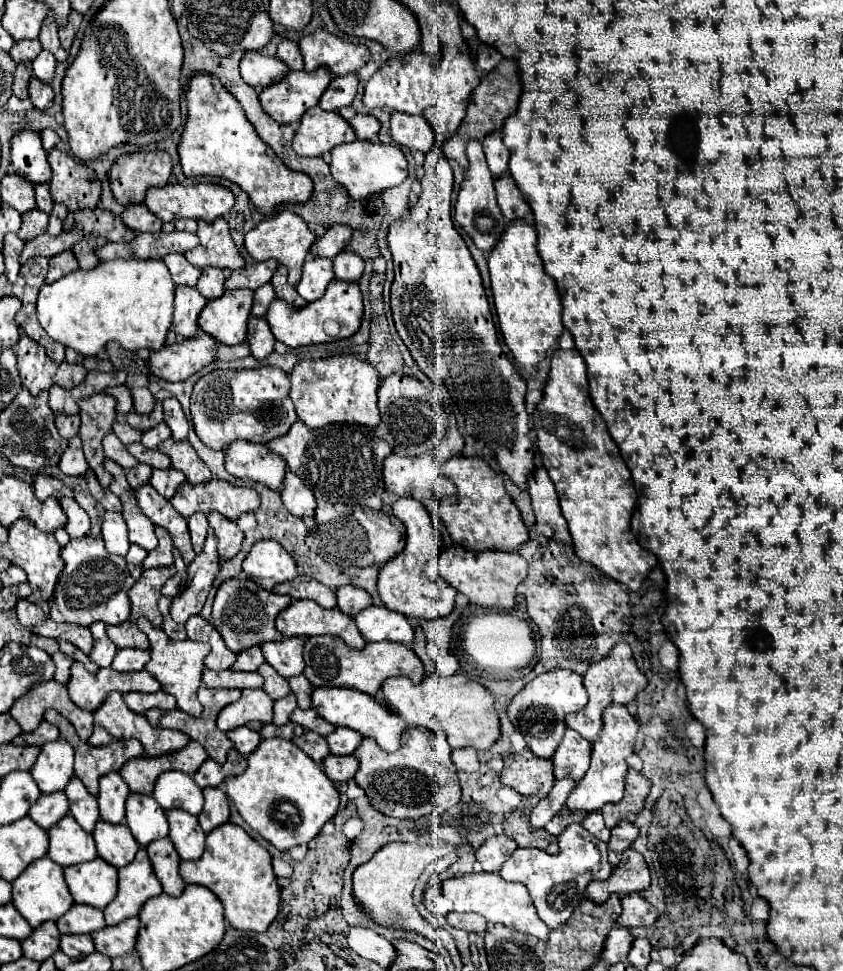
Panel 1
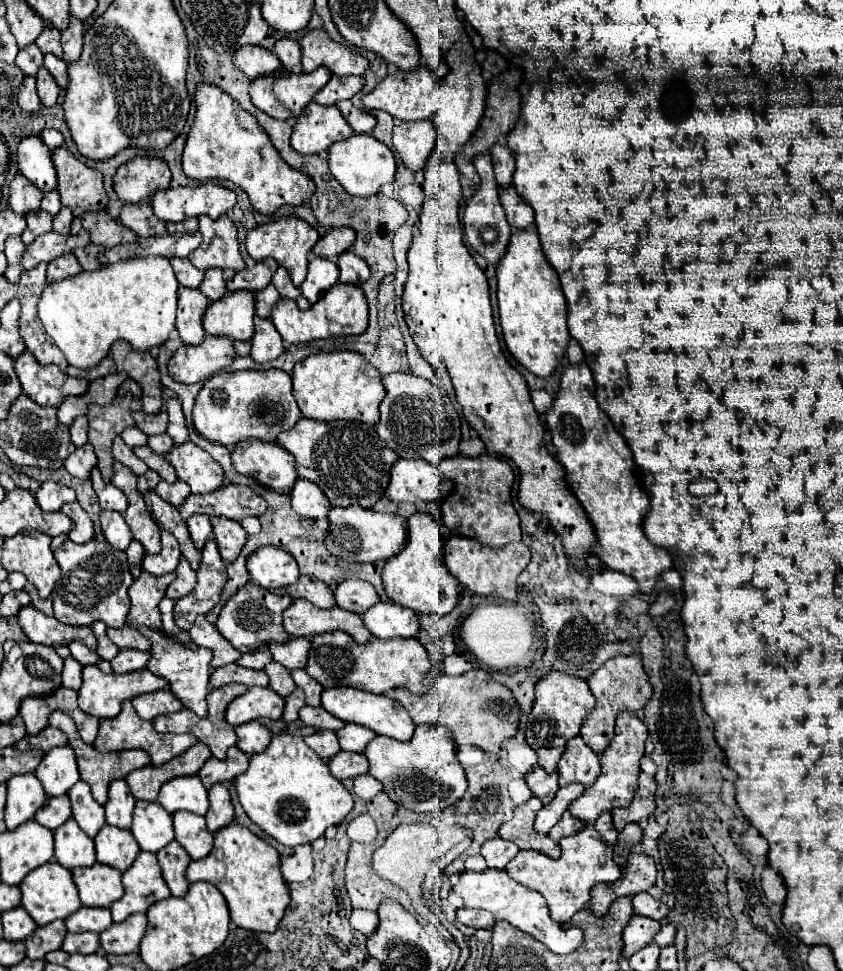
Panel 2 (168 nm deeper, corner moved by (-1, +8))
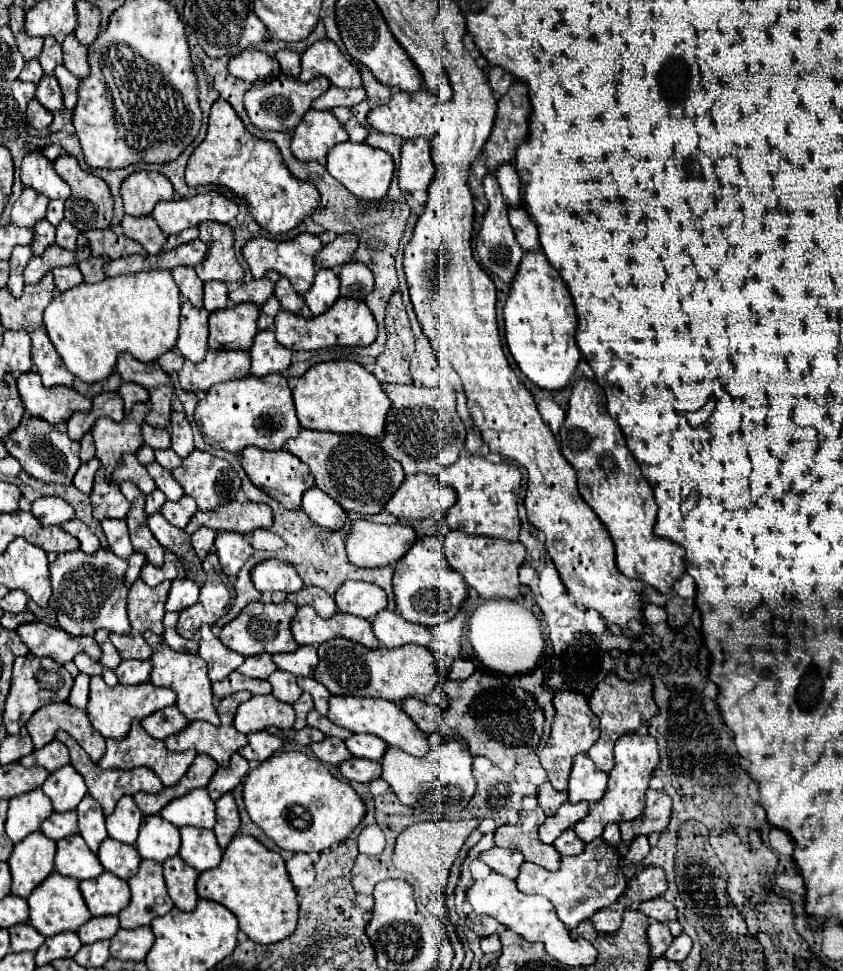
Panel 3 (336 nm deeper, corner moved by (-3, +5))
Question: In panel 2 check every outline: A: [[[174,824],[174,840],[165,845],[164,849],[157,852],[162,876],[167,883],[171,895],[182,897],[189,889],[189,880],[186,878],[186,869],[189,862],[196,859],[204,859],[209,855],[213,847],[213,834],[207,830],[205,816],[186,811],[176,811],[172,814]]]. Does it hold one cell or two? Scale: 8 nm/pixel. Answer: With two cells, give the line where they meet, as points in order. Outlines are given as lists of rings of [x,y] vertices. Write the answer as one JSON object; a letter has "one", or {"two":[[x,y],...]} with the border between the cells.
{"A":{"two":[[173,840],[180,845],[191,860]]}}

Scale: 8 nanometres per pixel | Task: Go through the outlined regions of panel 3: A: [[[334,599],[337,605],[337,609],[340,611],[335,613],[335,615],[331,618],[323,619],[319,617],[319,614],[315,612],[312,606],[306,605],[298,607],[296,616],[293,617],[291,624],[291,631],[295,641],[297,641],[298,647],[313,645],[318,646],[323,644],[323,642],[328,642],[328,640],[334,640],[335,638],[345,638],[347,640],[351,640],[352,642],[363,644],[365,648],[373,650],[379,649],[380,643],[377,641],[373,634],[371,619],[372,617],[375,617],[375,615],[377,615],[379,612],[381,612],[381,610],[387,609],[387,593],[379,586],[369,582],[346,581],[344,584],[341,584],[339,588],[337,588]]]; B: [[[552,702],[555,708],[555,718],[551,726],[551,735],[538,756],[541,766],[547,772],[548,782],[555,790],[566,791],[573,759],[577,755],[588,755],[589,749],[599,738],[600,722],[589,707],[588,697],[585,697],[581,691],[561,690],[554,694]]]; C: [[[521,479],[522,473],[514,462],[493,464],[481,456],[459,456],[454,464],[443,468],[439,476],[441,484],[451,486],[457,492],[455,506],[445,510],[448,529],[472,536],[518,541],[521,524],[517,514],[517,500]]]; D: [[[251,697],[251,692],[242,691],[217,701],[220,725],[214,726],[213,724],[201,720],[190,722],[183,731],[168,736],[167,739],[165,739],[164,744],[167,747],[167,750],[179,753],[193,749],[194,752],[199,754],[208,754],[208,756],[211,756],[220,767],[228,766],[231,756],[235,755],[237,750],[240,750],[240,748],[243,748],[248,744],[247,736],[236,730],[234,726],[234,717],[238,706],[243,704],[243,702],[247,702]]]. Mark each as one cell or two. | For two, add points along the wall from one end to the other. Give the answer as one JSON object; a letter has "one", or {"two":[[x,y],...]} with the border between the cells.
{"A":{"two":[[339,611],[353,613],[370,620]]},"B":"one","C":"one","D":"one"}

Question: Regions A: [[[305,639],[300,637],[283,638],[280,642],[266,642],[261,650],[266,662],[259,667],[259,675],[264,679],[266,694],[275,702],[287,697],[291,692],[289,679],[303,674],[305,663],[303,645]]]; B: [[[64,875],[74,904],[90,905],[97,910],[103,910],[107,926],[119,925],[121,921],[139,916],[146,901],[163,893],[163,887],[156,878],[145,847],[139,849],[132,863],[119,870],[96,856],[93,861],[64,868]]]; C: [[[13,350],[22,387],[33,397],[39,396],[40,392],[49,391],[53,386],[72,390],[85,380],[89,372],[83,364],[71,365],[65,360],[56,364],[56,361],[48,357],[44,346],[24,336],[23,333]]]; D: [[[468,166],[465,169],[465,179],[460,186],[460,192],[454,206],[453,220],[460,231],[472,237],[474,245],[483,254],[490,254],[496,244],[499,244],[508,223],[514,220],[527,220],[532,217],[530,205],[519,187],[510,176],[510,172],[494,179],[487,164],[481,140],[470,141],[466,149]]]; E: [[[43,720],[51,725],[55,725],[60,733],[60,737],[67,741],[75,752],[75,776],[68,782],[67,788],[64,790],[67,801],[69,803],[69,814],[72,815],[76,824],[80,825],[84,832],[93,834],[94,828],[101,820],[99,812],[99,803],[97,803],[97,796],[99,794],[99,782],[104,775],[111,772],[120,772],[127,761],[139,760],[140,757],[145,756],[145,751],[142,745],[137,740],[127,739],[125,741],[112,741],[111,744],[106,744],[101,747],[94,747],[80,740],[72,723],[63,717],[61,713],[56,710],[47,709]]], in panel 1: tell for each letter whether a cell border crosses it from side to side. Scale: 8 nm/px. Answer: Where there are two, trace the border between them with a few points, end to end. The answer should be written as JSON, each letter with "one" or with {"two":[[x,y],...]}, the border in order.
{"A":{"two":[[266,662],[277,671],[288,680]]},"B":{"two":[[118,870],[117,892],[102,909]]},"C":"one","D":{"two":[[495,180],[493,185],[496,202],[502,216],[508,222]]},"E":{"two":[[74,776],[91,794],[96,796]]}}

